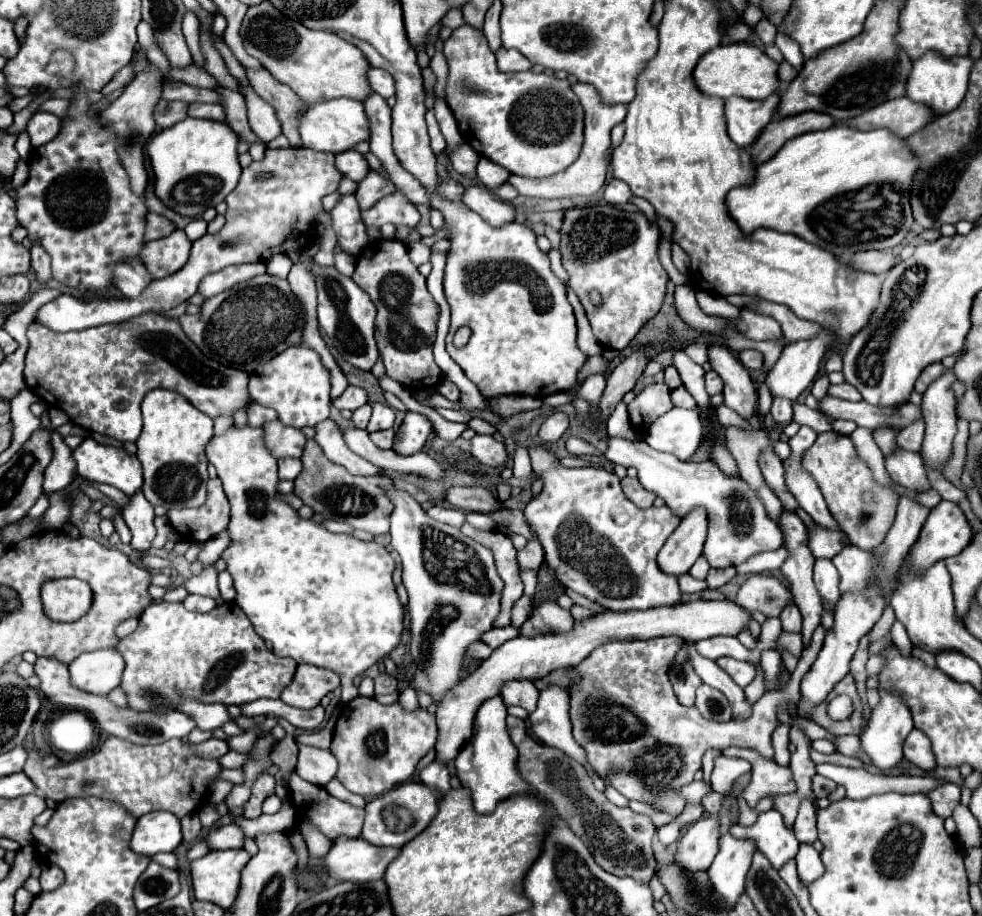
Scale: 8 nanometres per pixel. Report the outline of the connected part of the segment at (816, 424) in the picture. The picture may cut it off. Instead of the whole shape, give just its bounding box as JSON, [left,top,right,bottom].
[793,402,831,434]

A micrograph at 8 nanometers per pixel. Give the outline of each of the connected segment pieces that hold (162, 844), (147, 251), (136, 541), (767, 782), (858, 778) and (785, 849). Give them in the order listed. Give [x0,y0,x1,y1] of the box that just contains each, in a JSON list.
[[129,812,181,856],[143,230,191,278],[121,490,155,552],[723,748,797,808],[817,764,943,800],[729,808,799,870]]

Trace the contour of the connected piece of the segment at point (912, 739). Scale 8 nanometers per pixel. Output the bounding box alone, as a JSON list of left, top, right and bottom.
[903,730,937,770]

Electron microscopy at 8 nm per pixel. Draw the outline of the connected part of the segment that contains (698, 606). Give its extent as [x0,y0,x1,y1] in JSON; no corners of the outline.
[435,600,751,764]

